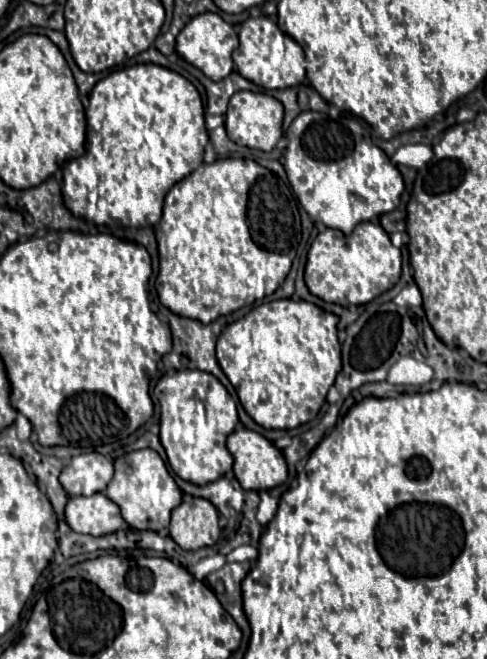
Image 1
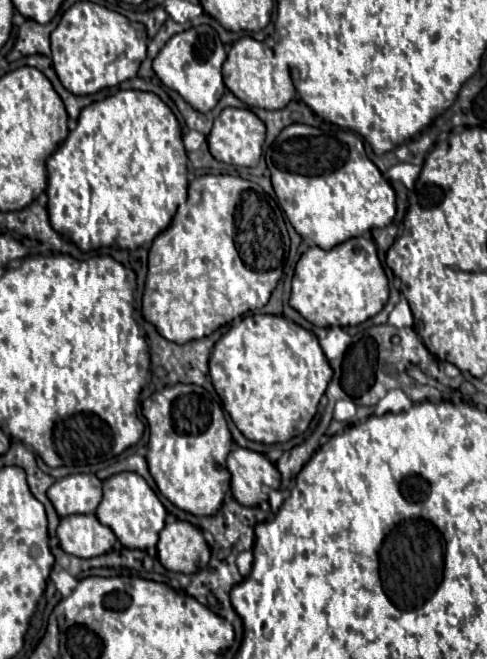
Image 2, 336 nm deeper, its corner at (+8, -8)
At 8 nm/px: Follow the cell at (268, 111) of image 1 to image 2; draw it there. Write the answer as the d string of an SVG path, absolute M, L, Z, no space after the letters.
M226 107L214 119L214 127L212 127L210 135L208 135L208 147L210 147L210 153L218 161L232 163L232 165L240 165L240 167L254 167L254 165L258 165L260 155L262 155L264 133L266 133L264 123L250 109Z

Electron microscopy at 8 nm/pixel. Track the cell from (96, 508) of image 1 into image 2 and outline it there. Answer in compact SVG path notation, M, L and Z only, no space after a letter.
M68 515L58 525L60 547L76 557L96 557L108 553L116 545L110 527L102 525L96 515Z

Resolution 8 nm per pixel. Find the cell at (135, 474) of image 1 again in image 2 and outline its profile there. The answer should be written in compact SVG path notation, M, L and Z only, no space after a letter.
M126 471L116 473L104 481L104 499L96 509L96 517L102 525L108 525L114 531L124 547L150 549L158 543L158 533L162 531L166 519L166 509L142 475Z

